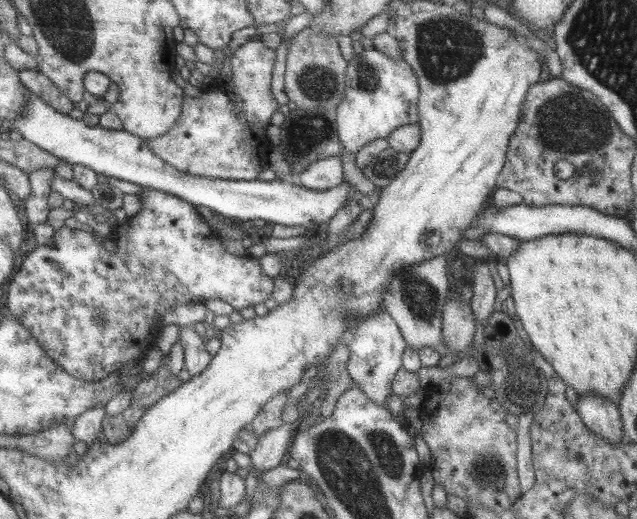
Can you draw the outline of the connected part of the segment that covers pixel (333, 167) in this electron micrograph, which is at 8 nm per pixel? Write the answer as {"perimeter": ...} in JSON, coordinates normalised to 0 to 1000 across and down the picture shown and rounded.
{"perimeter":[[[532,301],[498,310],[473,335],[466,349],[471,358],[496,368],[515,368],[531,360],[542,349],[538,310]]]}

